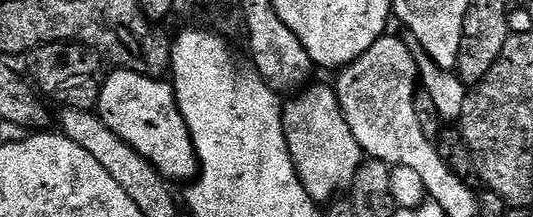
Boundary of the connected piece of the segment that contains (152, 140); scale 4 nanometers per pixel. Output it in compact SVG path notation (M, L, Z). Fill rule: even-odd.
M114 69L111 72L111 75L109 72L103 78L96 108L96 114L102 118L104 125L108 125L108 129L112 129L112 133L116 133L116 137L120 137L120 141L132 145L132 149L136 149L136 153L140 153L140 157L147 159L162 174L163 179L167 181L193 180L198 173L198 155L194 151L192 137L188 133L188 127L178 108L173 86L162 79L149 79L148 76L135 71Z

